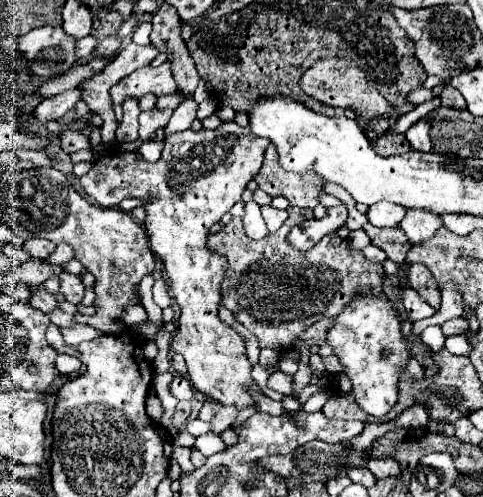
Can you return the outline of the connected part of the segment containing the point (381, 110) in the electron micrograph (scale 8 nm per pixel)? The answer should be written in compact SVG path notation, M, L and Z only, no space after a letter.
M326 58L326 60L316 62L312 68L304 72L300 80L300 88L322 104L354 110L355 120L358 126L362 126L362 130L366 130L368 122L382 118L382 116L388 118L390 126L400 118L400 114L395 111L394 107L378 93L372 84L368 84L364 72L348 58Z

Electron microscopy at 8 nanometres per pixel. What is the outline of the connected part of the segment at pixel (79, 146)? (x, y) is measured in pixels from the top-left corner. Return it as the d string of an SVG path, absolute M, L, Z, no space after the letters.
M68 130L68 132L62 132L60 134L60 146L66 154L72 154L72 152L78 152L78 150L84 150L84 148L90 148L90 140L80 134L80 132L74 132L74 130Z

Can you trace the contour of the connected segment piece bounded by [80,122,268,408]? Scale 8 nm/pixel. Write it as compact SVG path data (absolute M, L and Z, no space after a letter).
M224 122L216 130L184 130L164 138L164 150L158 162L150 164L138 152L108 152L100 156L88 174L80 178L84 192L104 208L118 206L124 198L138 198L144 202L146 210L146 232L150 238L150 246L154 254L164 260L166 274L170 278L170 288L180 306L178 318L178 334L172 338L172 350L180 352L188 366L190 384L194 390L220 400L222 404L236 404L238 408L256 404L252 396L246 392L246 386L252 384L252 364L246 358L246 348L242 338L234 328L224 324L218 318L218 308L222 304L220 286L228 268L228 260L222 254L216 254L208 248L210 228L222 220L222 216L240 200L246 184L258 174L264 158L264 150L268 146L268 138L258 138L250 132L250 128L242 128L236 122Z

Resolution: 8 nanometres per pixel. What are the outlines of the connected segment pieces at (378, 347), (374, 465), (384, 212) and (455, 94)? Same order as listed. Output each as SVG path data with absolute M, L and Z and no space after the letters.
M372 292L358 296L336 316L334 328L328 332L328 344L334 346L334 354L346 366L344 372L352 380L352 392L360 408L374 418L384 416L398 400L398 368L410 360L410 348L404 342L398 314L390 302L376 298Z
M376 458L376 460L368 462L368 470L370 470L376 478L400 476L402 464L400 464L396 458Z
M378 202L378 204L370 206L366 212L368 220L378 228L398 228L404 214L406 214L406 210L392 202Z
M448 86L448 88L440 94L440 98L442 98L442 106L446 106L446 108L456 108L456 110L464 110L464 108L466 108L464 96L462 96L456 88L452 88L452 86Z

